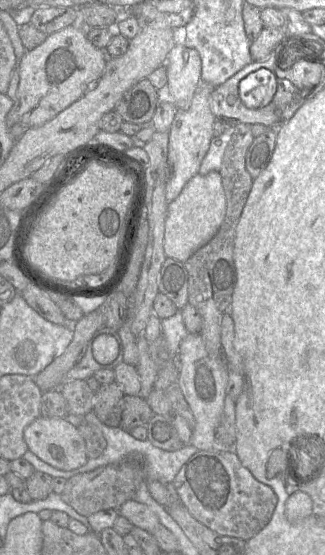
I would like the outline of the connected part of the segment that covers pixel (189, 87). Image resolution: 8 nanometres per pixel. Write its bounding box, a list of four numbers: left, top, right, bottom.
[165,44,201,109]

